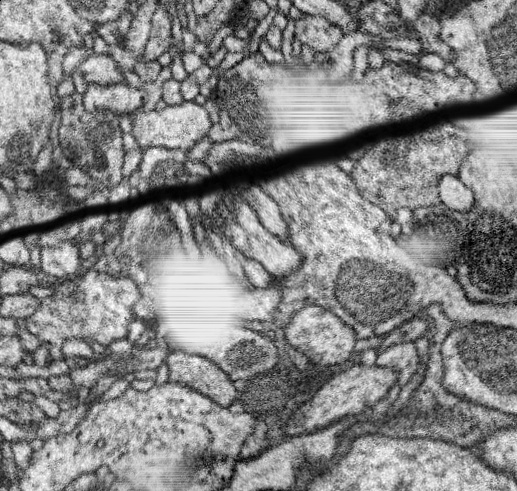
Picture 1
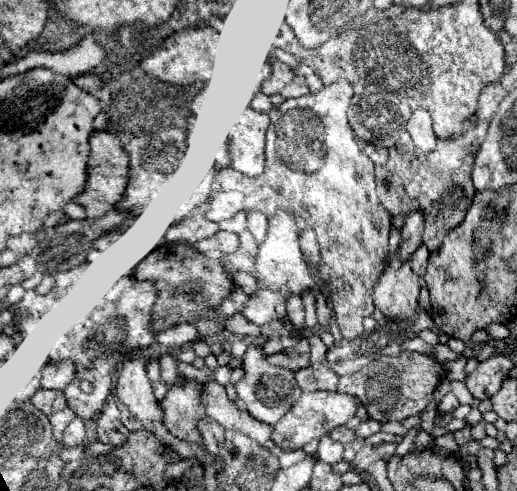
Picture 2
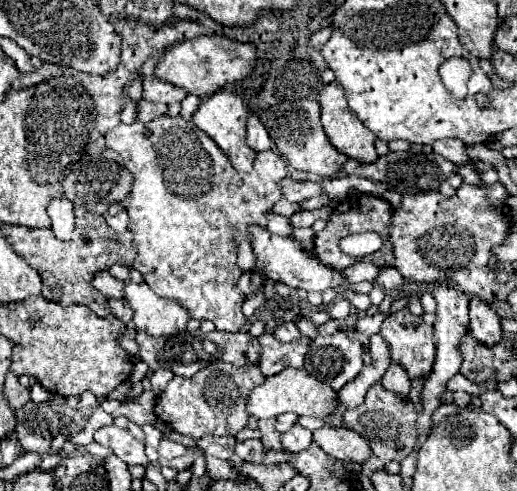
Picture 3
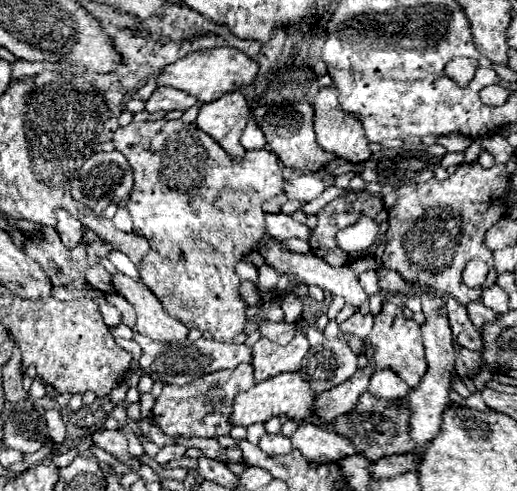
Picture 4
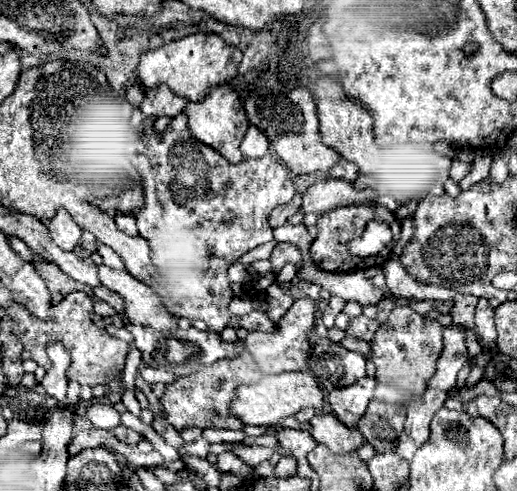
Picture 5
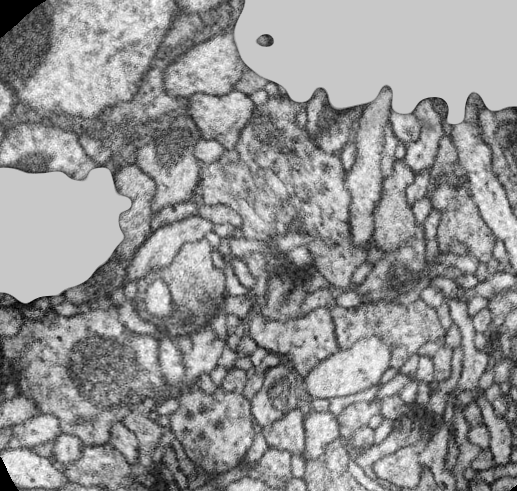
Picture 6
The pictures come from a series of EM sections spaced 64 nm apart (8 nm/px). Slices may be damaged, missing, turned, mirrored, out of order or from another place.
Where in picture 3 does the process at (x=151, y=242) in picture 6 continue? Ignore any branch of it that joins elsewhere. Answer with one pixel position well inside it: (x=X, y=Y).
(x=295, y=192)

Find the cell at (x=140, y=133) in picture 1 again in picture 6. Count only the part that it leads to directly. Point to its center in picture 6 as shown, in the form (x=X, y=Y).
(x=360, y=367)

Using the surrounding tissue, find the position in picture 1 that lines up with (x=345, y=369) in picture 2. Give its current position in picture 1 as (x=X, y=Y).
(x=230, y=152)

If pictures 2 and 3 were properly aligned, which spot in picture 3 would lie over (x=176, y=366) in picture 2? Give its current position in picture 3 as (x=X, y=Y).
(x=403, y=304)

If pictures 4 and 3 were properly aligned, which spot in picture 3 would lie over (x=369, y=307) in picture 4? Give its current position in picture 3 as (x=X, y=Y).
(x=377, y=308)

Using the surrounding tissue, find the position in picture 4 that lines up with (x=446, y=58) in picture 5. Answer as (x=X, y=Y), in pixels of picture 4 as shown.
(x=439, y=75)

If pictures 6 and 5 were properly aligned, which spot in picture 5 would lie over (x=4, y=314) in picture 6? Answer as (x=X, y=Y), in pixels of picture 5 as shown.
(x=503, y=152)

